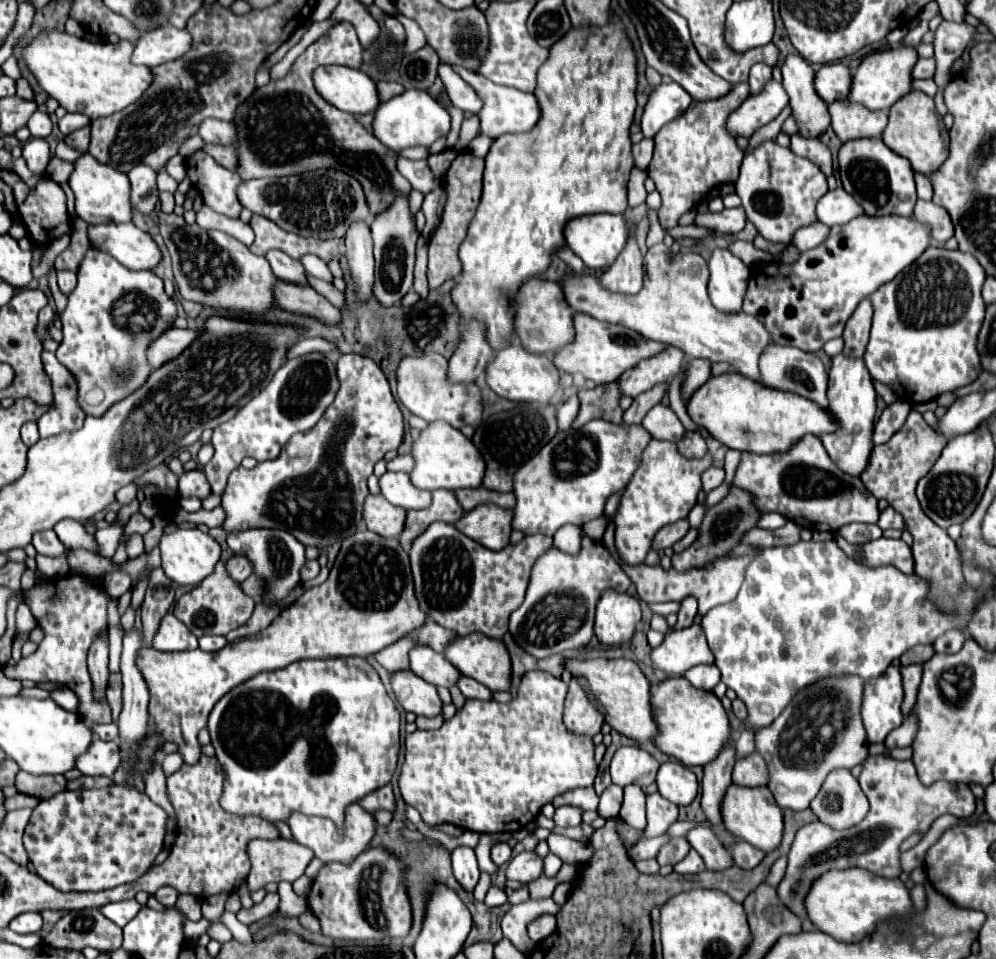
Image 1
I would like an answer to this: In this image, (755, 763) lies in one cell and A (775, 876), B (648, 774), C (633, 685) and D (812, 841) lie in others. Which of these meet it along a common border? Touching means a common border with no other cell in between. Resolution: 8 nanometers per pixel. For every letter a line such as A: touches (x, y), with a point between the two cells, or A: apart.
A: apart
B: apart
C: apart
D: apart

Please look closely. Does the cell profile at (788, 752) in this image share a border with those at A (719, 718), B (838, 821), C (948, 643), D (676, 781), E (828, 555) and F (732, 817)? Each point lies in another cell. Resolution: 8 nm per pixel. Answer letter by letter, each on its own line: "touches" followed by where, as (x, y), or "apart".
A: apart
B: touches (824, 781)
C: apart
D: apart
E: touches (806, 685)
F: touches (774, 798)

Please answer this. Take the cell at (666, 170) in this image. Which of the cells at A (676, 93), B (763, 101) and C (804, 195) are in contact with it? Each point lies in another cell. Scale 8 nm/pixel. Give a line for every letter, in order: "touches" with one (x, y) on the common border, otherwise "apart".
A: touches (673, 120)
B: touches (730, 114)
C: touches (739, 169)

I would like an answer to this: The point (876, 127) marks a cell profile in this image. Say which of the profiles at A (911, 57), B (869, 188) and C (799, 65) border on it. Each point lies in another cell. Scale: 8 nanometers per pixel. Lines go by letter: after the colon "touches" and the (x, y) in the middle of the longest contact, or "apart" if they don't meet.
A: touches (865, 106)
B: touches (861, 137)
C: touches (829, 115)

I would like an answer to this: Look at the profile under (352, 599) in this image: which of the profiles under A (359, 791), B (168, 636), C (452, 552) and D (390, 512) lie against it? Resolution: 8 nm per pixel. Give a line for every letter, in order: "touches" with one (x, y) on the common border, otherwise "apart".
A: touches (275, 670)
B: touches (173, 650)
C: touches (413, 586)
D: touches (379, 534)

